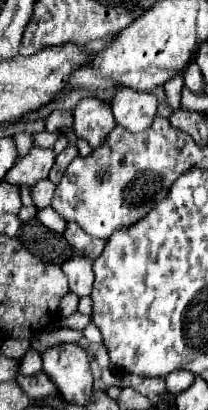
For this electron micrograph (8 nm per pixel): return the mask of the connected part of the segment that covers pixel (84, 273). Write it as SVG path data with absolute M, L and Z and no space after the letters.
M72 256L62 264L62 270L70 280L70 292L78 296L90 296L92 282L94 282L92 264L94 260L88 256Z

